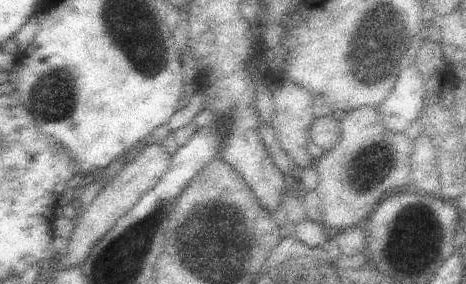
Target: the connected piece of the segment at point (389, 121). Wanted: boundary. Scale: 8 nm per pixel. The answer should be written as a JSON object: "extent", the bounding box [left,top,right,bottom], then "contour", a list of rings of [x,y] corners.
{"extent":[379,66,423,132],"contour":[[[415,66],[401,70],[395,88],[379,106],[381,124],[387,132],[405,132],[423,106],[423,80]]]}

